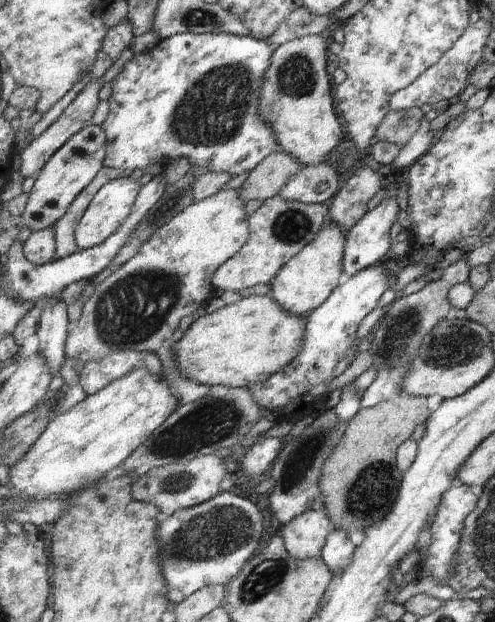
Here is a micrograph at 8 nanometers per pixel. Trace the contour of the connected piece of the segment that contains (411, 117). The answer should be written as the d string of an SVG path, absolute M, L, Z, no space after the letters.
M420 108L391 111L385 117L385 142L405 145L411 141L411 137L419 131L423 121L423 111Z

